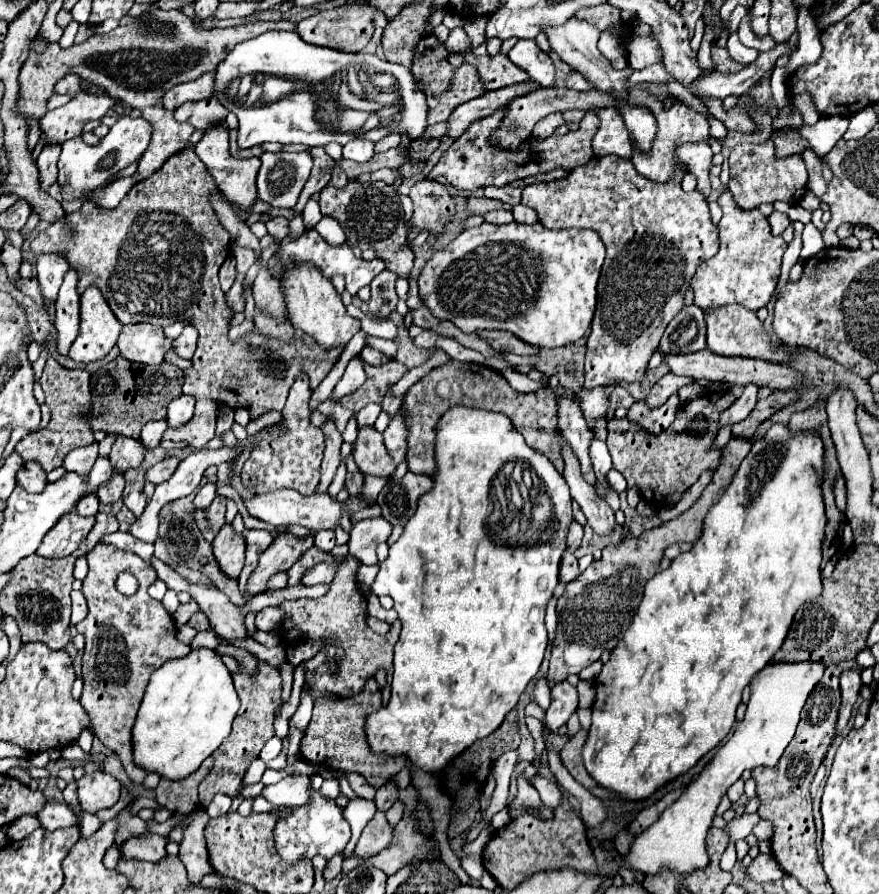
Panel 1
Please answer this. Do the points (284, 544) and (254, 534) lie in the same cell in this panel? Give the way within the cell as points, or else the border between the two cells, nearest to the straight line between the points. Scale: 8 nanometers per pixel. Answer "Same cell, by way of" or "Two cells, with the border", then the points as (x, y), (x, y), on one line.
Two cells, with the border (243, 593), (244, 584), (247, 584), (251, 573), (258, 567), (260, 556), (271, 545), (274, 538)

